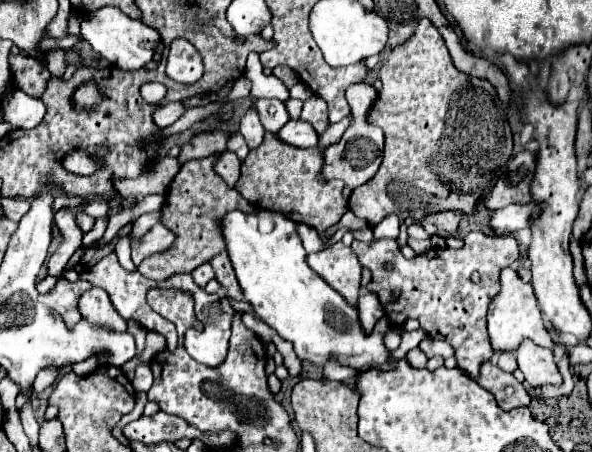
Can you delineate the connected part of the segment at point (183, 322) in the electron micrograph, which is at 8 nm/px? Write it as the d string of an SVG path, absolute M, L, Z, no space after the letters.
M152 288L148 292L148 304L166 320L174 322L180 336L190 328L198 328L198 320L194 316L194 298L182 290Z

